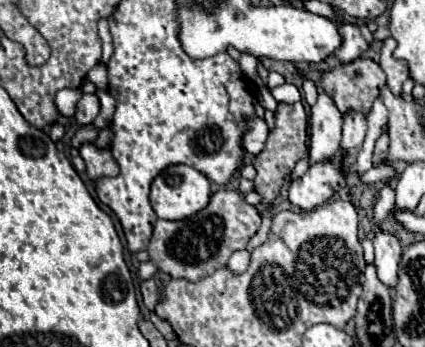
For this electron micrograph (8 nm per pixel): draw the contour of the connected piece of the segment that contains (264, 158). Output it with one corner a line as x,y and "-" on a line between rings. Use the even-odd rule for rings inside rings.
293,102
293,104
277,104
277,112
275,112
275,128
269,130
267,136
267,144
265,148
253,158
253,166
257,170
255,174
255,192
261,196
263,204
273,204
273,200
279,196
281,186
285,182
285,178
291,174
293,166
301,160
309,156
309,148
307,148
307,114
303,110
301,102

